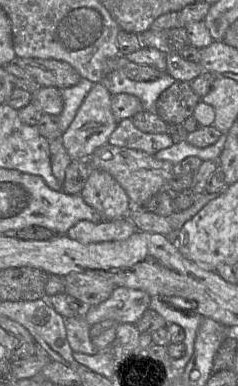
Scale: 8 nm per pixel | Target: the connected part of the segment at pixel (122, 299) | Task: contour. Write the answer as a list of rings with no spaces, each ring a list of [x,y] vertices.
[[[115,287],[106,301],[93,307],[84,307],[83,318],[89,326],[105,320],[135,325],[149,308],[150,301],[151,296],[142,290]]]

